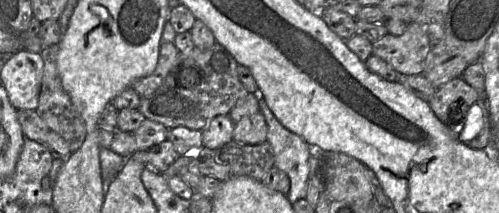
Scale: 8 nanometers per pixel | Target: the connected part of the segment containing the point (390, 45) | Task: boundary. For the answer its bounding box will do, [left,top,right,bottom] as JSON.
[372,23,430,74]

